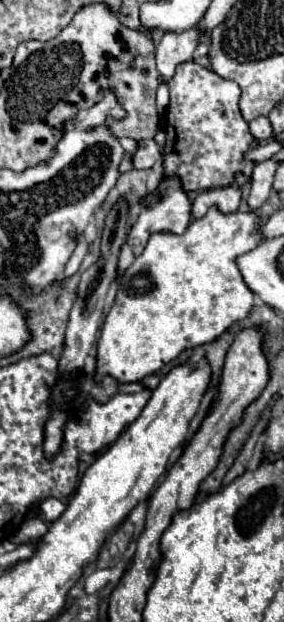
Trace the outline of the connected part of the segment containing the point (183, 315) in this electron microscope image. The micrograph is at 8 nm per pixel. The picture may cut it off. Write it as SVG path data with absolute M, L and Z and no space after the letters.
M215 207L201 219L191 221L183 235L153 233L145 251L133 261L119 281L119 291L113 307L109 309L101 335L97 341L97 363L93 379L99 383L103 377L113 377L117 383L133 383L157 373L163 365L173 361L183 349L205 345L217 339L231 323L245 319L253 307L253 293L243 283L235 265L235 257L251 251L263 241L259 235L259 217L255 213L223 215Z

